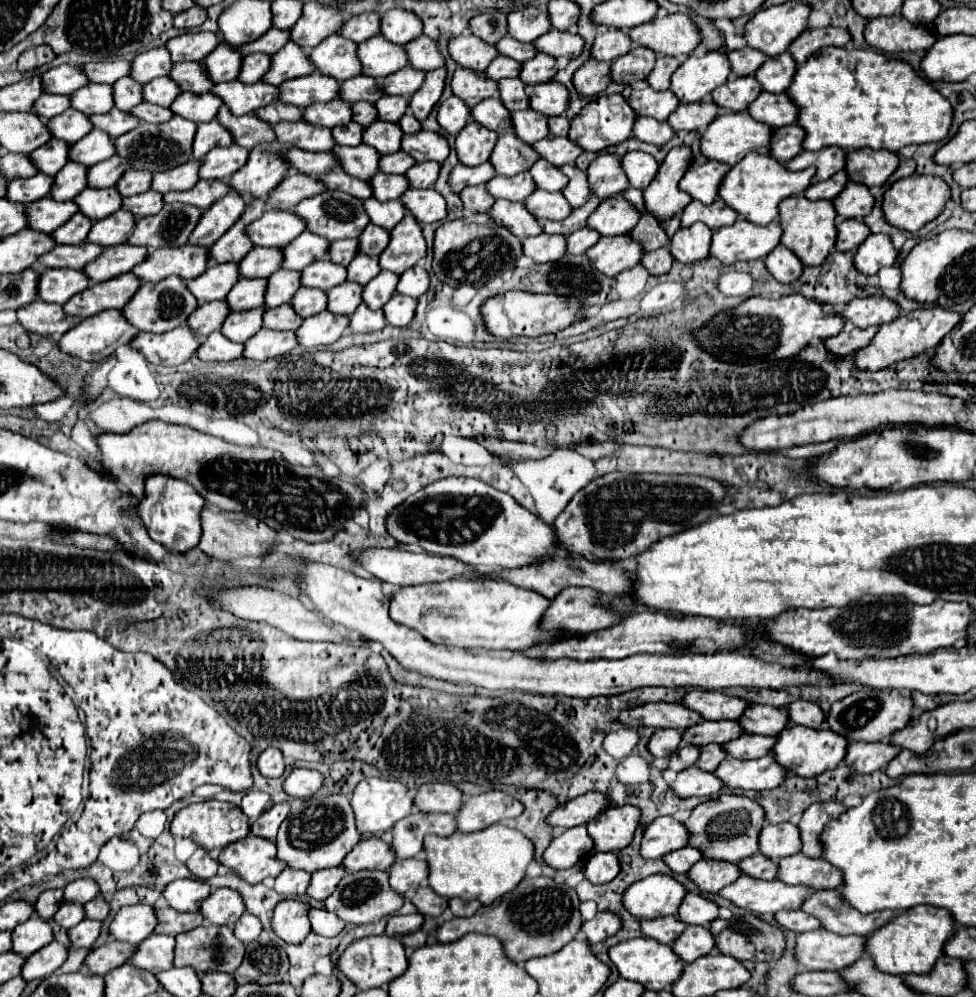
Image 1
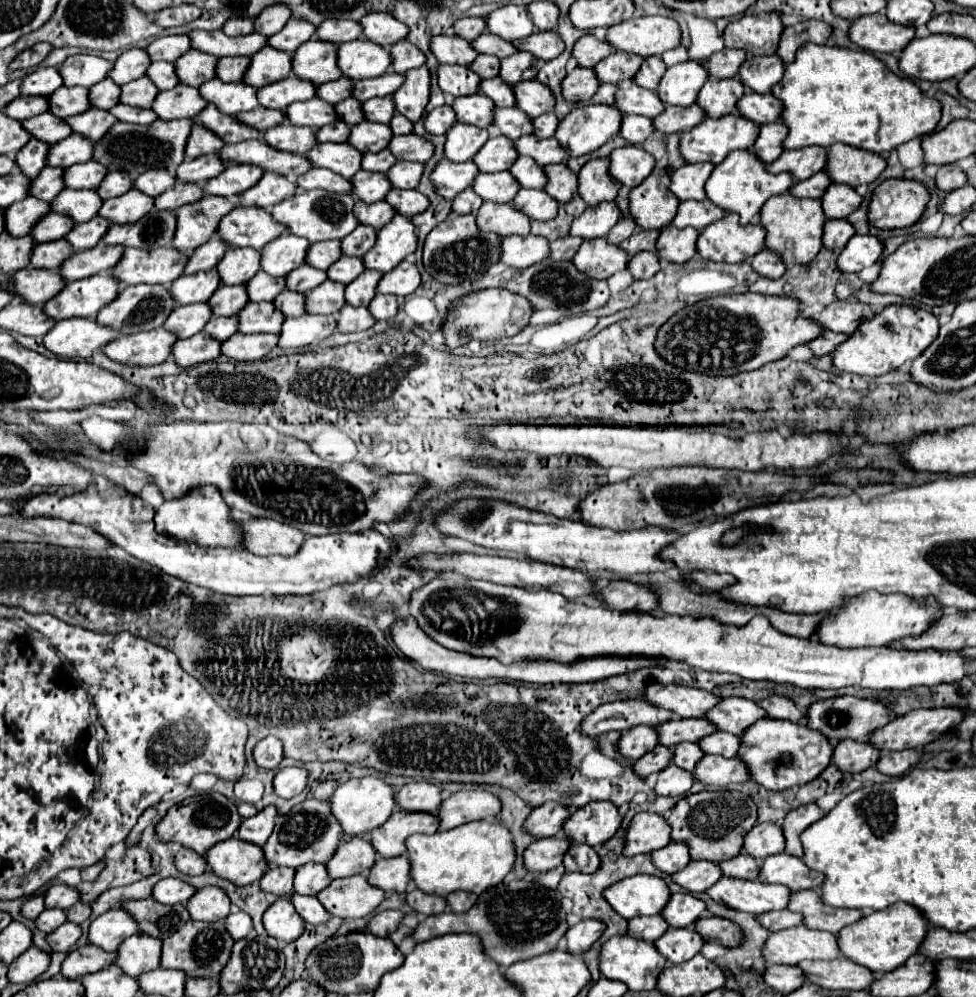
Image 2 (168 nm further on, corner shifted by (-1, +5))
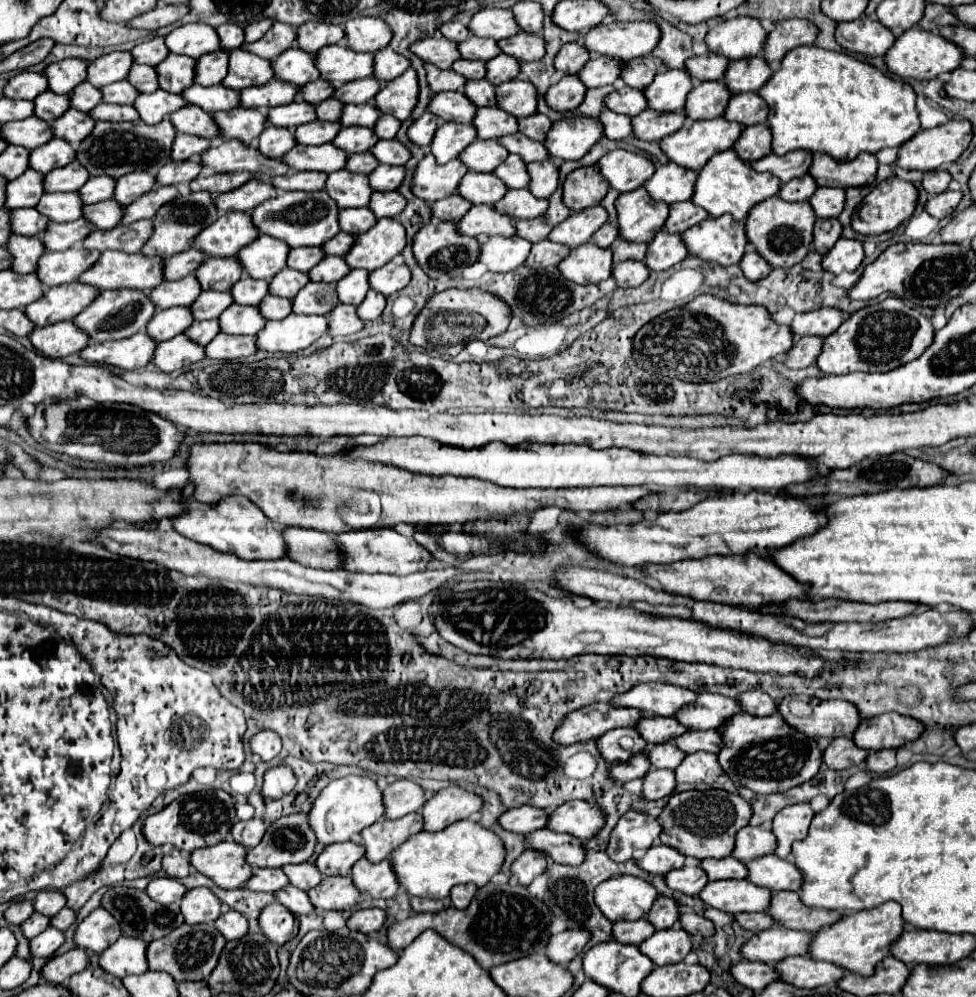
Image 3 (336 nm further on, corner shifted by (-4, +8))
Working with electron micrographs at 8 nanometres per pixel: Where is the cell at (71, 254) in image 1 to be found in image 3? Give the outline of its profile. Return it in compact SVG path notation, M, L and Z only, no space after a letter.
M10 235L6 249L12 255L10 269L14 273L34 273L36 261L44 253L40 237L22 237L22 235Z

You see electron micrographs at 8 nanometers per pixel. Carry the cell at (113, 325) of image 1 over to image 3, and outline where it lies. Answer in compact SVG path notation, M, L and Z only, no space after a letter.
M70 321L34 327L28 339L40 353L48 357L66 357L72 353L80 353L82 347L88 345L86 335L82 335L82 331L78 331L78 327L74 327L74 323Z

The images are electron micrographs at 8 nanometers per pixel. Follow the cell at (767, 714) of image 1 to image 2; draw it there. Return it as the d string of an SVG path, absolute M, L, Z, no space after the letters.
M733 696L733 698L723 698L723 702L715 706L715 710L711 710L711 714L707 714L705 718L711 720L723 732L743 736L743 732L749 726L753 726L759 718L765 716L767 712L761 706L757 706L753 700Z

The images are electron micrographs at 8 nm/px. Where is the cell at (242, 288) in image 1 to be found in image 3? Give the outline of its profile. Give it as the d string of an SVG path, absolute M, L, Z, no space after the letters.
M204 291L198 295L198 299L190 305L194 321L206 321L206 319L218 319L218 315L232 305L230 293L216 293L216 291Z

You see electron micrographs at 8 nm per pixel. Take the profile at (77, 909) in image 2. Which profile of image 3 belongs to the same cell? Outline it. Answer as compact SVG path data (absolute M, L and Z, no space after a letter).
M64 907L62 911L58 911L58 915L54 915L54 917L50 919L50 925L56 927L56 929L60 929L60 931L66 931L66 929L74 923L74 919L76 919L76 913L74 913L72 909Z

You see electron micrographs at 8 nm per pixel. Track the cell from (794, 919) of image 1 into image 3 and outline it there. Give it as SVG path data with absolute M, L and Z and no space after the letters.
M764 911L762 913L738 913L738 915L734 915L734 921L738 921L738 925L742 929L752 931L752 933L758 933L758 931L764 931L764 929L770 929L776 925L770 919L770 915L766 915Z

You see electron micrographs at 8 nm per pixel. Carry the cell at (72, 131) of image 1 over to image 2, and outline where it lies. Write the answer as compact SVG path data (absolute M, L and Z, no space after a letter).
M45 112L45 114L39 114L35 118L29 118L23 122L25 130L29 130L33 134L33 138L39 138L43 142L49 142L49 144L55 144L55 142L61 142L63 138L67 138L67 134L71 134L71 126L57 118L55 114L51 112Z

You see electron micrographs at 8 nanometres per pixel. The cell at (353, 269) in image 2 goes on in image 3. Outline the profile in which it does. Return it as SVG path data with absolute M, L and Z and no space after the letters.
M324 257L318 267L312 267L308 271L310 281L324 281L324 283L336 283L338 279L342 279L342 275L346 275L350 271L350 267L346 267L346 263L342 263L342 257Z

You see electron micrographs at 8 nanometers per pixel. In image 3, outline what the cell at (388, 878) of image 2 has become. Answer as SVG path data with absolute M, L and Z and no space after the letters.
M366 859L356 861L352 867L352 883L360 893L368 893L374 899L390 899L398 891L398 879L394 879L388 859L380 863L368 863Z

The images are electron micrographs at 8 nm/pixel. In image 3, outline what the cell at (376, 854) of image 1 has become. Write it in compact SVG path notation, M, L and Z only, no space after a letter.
M346 841L346 843L332 843L322 849L322 853L316 859L316 869L322 875L338 875L346 877L350 875L350 867L362 859L362 847L358 843Z

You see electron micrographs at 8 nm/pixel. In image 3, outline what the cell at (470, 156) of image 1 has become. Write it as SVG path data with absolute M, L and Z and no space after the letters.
M438 123L434 139L430 143L430 153L436 157L438 165L444 165L458 157L462 149L466 149L476 139L476 131L472 125L460 123Z

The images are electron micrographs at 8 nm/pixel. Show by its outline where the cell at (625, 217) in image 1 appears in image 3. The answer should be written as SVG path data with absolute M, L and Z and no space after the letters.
M600 205L578 211L576 215L570 215L562 223L558 223L552 229L552 233L548 235L548 239L552 243L566 245L568 249L580 247L590 241L594 231L598 231L598 227L602 227L602 223L606 223L606 219L608 219L608 215L606 215L606 211L602 211Z

